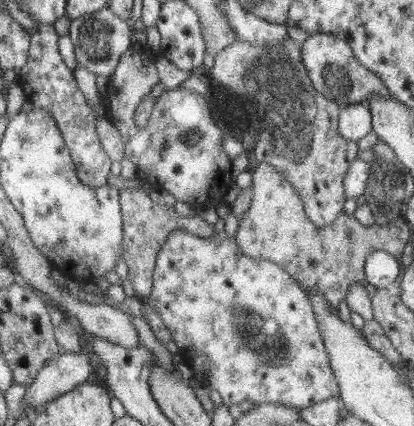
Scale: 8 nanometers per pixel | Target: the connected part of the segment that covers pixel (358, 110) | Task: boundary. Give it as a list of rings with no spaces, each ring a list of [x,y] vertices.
[[[348,103],[341,106],[341,133],[346,139],[358,142],[373,129],[371,110],[362,103]]]

